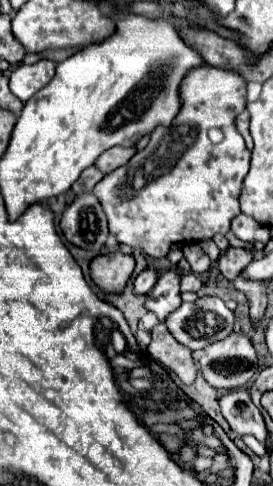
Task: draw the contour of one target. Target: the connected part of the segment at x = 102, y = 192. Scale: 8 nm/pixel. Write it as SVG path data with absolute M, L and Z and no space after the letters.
M202 64L188 72L180 94L184 96L184 108L178 112L172 126L156 128L142 152L134 154L128 164L106 174L94 188L100 204L104 204L108 228L116 234L118 242L140 248L152 258L164 258L170 244L202 242L216 234L228 234L232 218L240 214L240 188L250 168L250 150L234 124L236 116L246 106L244 78L232 70Z

